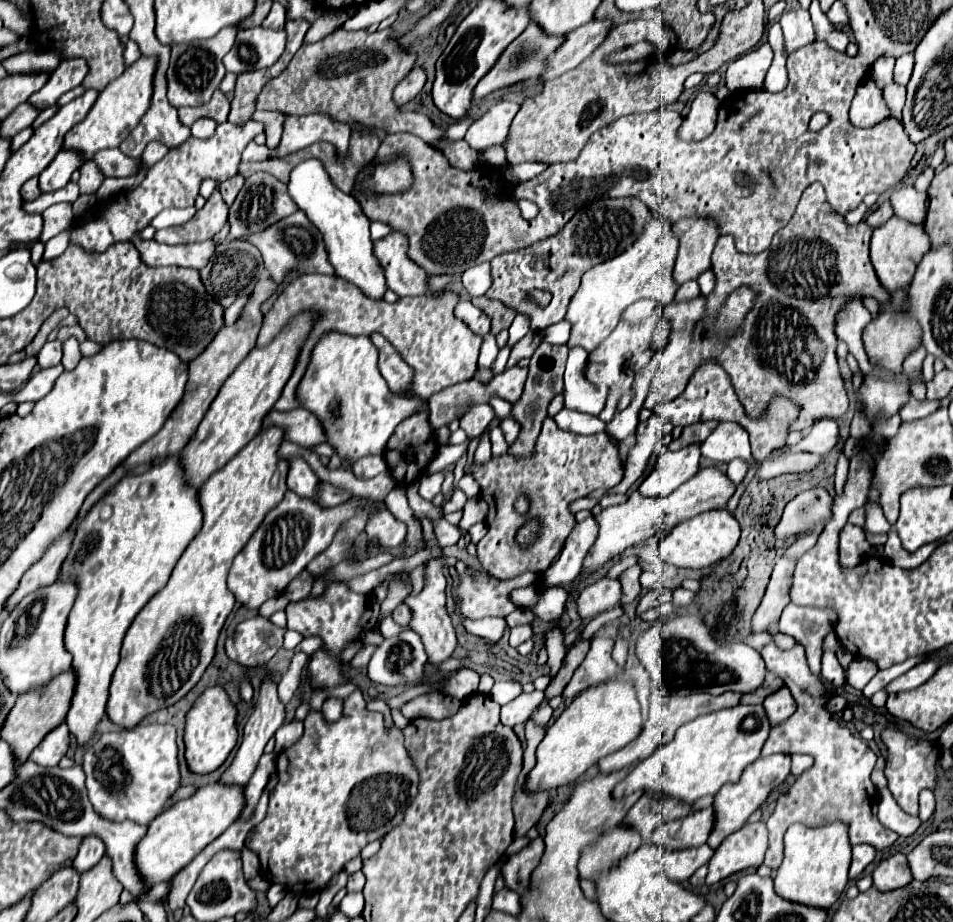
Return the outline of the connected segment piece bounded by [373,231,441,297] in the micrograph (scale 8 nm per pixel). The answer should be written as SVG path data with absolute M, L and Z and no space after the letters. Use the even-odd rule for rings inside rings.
M393 231L385 239L375 241L373 247L381 267L385 269L385 279L391 291L399 297L415 295L441 295L429 289L429 275L407 257L407 237Z

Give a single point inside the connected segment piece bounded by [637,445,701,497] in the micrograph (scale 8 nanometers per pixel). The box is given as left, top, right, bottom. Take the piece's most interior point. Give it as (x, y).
(679, 466)

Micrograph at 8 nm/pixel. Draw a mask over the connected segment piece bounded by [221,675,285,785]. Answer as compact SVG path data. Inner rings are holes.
M263 677L261 679L261 687L259 687L259 697L255 701L255 707L253 707L253 713L245 725L245 735L243 735L243 743L233 759L233 763L229 765L229 769L223 773L221 781L223 783L237 783L237 785L247 785L247 781L251 779L261 755L263 755L263 747L267 745L267 741L275 735L275 731L283 725L283 719L285 719L285 705L279 701L279 695L277 695L277 681L273 677Z

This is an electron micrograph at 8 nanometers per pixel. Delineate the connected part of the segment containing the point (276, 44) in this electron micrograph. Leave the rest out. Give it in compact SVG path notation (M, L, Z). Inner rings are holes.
M245 29L237 33L235 45L223 57L223 65L229 73L247 73L271 67L285 51L287 33L285 29Z

